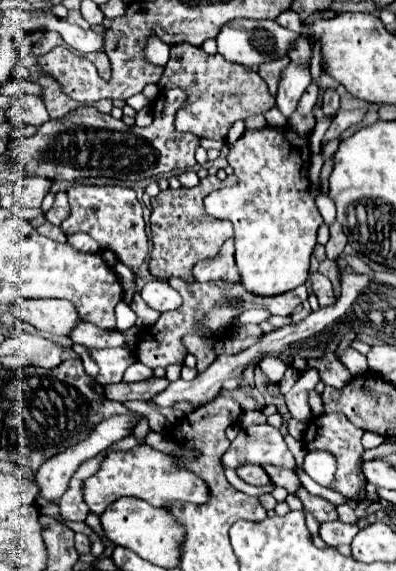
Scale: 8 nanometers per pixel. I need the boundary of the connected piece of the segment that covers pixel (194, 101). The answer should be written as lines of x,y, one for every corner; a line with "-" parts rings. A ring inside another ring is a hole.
191,44
171,46
171,56
159,80
159,88
183,88
187,92
187,100
175,116
175,128
199,138
223,140
235,120
265,114
275,106
275,98
269,94
267,84
255,70
227,62
221,54
209,56

